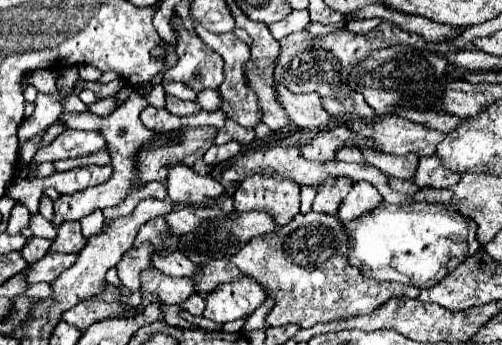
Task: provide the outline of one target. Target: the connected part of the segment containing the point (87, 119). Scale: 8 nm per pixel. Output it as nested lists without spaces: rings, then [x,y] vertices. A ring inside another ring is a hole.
[[[158,83],[150,93],[142,95],[138,91],[132,91],[130,97],[108,117],[98,117],[94,113],[62,113],[60,115],[60,121],[64,121],[70,129],[90,129],[90,131],[98,131],[102,133],[102,137],[108,141],[108,145],[112,145],[112,149],[108,151],[112,155],[112,167],[114,167],[114,175],[112,179],[108,179],[108,183],[102,183],[102,185],[96,185],[96,187],[88,187],[80,193],[74,193],[74,195],[60,195],[56,201],[54,201],[54,217],[52,217],[52,225],[54,227],[60,227],[62,223],[66,221],[78,221],[86,215],[90,215],[92,211],[96,209],[104,209],[104,207],[110,207],[110,205],[118,205],[122,203],[130,191],[136,187],[134,183],[140,179],[140,169],[138,169],[138,163],[136,163],[136,157],[140,153],[140,149],[144,147],[146,141],[158,137],[158,133],[152,133],[148,129],[144,129],[144,125],[140,123],[138,115],[142,113],[142,109],[152,103],[156,107],[160,107],[164,101],[164,89],[162,85]]]

